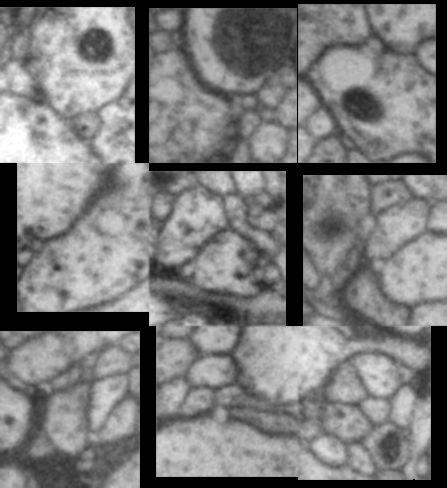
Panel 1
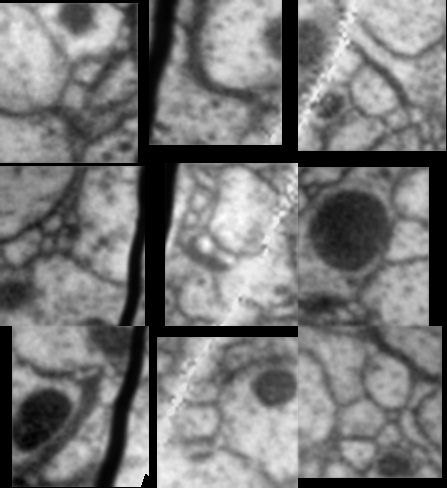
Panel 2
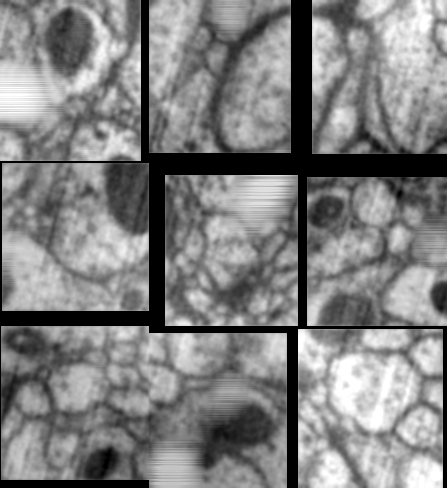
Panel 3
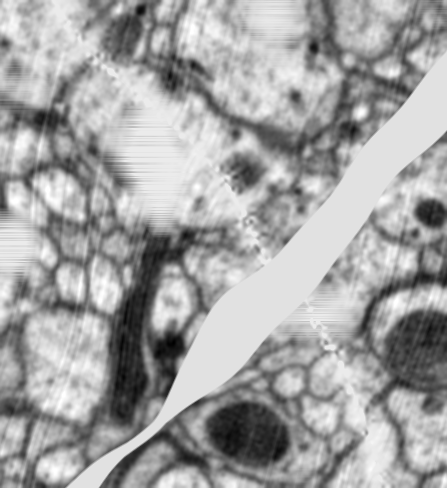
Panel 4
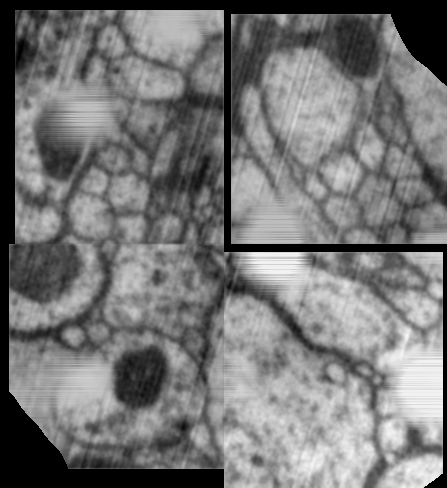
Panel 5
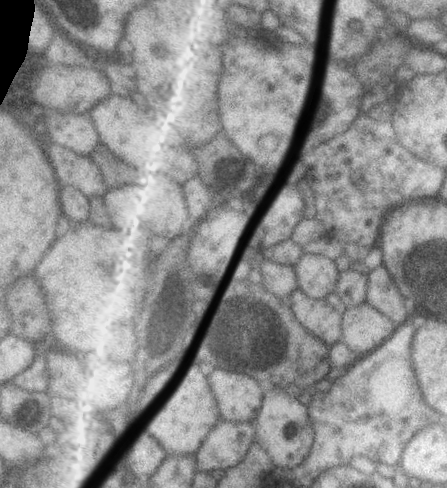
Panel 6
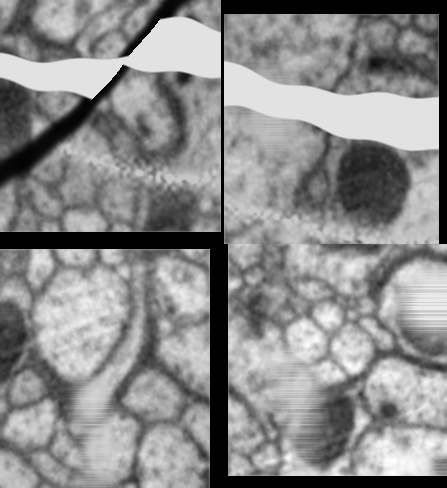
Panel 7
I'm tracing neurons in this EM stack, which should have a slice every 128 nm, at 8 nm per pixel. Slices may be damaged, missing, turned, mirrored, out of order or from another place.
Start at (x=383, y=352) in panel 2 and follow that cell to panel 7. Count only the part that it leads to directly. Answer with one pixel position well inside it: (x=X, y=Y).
(x=28, y=430)

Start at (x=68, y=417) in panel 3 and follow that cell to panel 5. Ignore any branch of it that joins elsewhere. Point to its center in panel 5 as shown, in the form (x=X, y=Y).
(x=378, y=208)

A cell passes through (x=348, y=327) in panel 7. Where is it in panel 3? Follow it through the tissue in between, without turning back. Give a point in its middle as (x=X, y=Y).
(x=374, y=202)

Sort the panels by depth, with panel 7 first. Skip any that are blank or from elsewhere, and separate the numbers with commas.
7, 5, 1, 4, 6, 2, 3

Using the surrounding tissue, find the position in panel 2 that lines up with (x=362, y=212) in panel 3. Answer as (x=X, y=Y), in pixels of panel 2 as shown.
(x=366, y=104)

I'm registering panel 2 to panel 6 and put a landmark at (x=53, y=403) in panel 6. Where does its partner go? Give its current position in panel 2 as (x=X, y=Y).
(x=391, y=436)

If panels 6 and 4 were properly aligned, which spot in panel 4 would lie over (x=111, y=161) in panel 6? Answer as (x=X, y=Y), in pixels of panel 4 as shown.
(x=58, y=226)

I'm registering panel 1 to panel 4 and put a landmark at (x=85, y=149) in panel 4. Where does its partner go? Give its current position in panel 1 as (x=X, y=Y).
(x=62, y=369)

